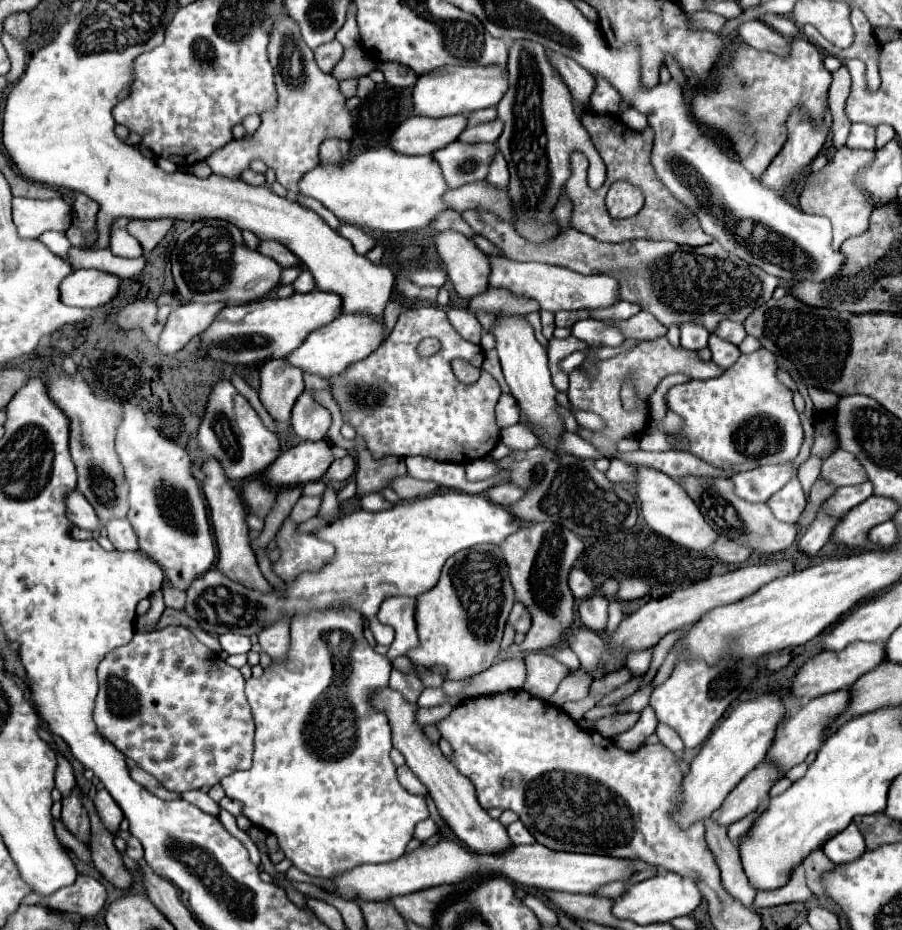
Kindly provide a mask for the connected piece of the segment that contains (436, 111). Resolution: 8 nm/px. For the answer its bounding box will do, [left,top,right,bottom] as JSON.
[413,66,507,118]

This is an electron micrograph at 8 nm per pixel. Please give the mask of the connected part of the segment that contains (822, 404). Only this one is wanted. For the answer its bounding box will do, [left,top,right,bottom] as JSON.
[807,386,839,412]

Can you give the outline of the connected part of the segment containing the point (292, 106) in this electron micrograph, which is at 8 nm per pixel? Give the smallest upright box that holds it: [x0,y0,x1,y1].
[205,12,353,192]

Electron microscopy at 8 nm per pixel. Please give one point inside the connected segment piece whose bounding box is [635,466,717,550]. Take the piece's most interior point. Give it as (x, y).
(666, 507)

